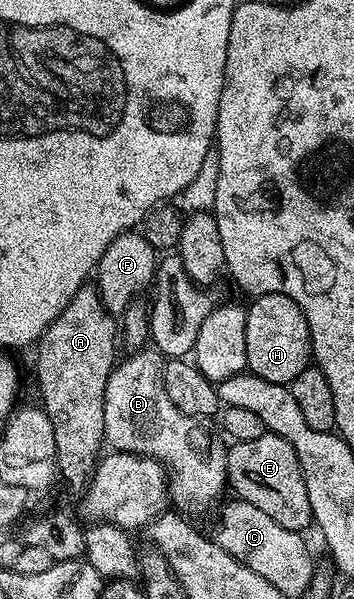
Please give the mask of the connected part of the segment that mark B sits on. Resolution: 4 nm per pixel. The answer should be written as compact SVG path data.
M140 347L129 353L132 354L113 368L110 379L104 383L103 440L109 441L115 452L153 457L167 467L170 470L168 496L177 510L215 506L225 496L228 485L225 442L212 434L208 426L211 424L205 418L182 415L170 403L170 395L166 395L166 386L162 384L166 360L163 353L152 347Z

